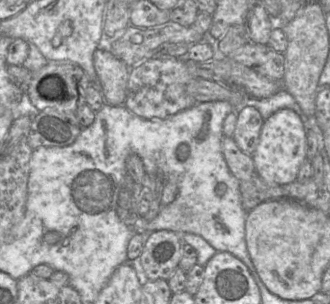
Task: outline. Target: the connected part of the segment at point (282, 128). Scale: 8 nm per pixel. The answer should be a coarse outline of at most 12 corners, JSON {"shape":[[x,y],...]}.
{"shape":[[294,110],[264,120],[252,155],[269,185],[297,180],[306,128]]}

